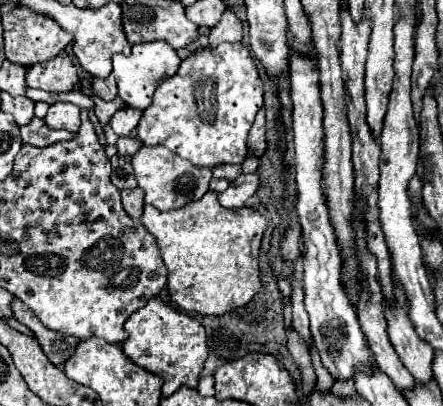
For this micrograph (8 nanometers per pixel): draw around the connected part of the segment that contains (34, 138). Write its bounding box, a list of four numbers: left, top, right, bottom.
[20,119,71,147]

